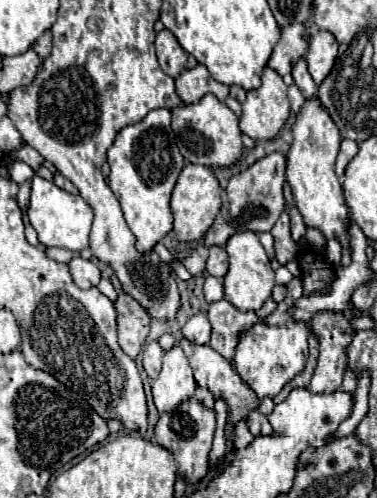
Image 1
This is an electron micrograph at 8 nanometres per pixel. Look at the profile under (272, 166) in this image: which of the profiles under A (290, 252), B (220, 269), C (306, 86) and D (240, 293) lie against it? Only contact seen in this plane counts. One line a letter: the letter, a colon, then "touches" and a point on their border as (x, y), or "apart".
A: touches (276, 220)
B: touches (217, 246)
C: apart
D: touches (240, 232)

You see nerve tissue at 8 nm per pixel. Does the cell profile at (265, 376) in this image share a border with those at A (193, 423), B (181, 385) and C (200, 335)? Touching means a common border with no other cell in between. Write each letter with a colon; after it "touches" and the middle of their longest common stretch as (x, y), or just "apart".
A: apart
B: apart
C: apart

